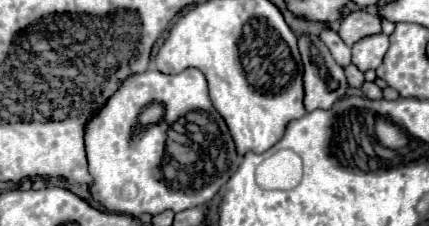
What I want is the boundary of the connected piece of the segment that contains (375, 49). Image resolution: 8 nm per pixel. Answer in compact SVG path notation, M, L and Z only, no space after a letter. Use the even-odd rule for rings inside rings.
M384 33L370 35L352 45L352 63L362 71L378 69L388 51L388 37Z

